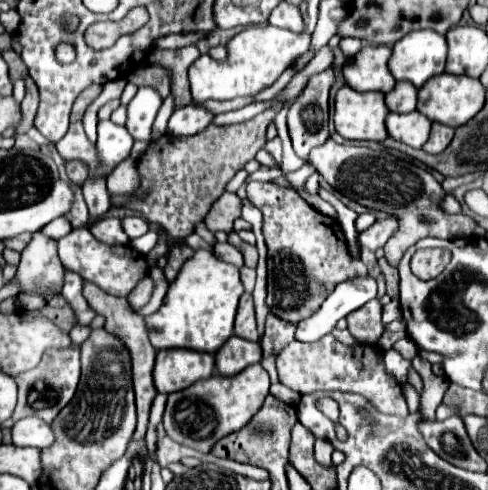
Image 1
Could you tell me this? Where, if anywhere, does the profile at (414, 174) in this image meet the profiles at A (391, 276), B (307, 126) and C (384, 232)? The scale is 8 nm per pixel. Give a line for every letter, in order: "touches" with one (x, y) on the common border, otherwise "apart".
A: touches (389, 262)
B: touches (316, 147)
C: touches (396, 229)

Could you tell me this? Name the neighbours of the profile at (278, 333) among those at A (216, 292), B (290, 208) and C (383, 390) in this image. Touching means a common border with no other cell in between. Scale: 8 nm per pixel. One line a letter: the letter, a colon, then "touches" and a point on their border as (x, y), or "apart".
A: apart
B: touches (283, 320)
C: touches (285, 346)

